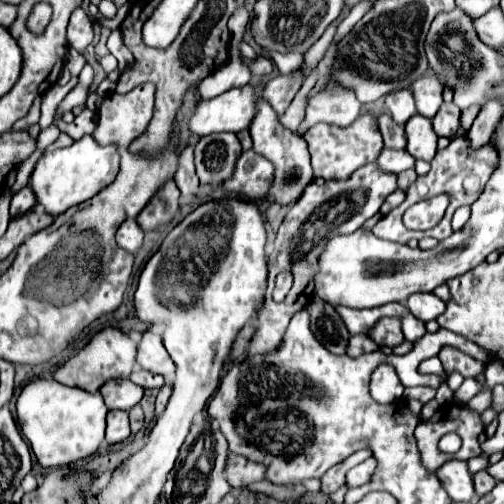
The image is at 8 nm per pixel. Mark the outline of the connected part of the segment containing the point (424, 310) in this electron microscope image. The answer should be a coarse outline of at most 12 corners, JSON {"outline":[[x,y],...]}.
{"outline":[[416,292],[406,300],[418,320],[430,322],[444,312],[434,294]]}

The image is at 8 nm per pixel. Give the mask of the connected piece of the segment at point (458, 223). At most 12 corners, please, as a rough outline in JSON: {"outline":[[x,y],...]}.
{"outline":[[470,206],[458,208],[452,228],[460,230],[470,218]]}

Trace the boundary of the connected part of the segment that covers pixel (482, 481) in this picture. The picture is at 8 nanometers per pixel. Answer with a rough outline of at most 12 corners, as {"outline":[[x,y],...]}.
{"outline":[[486,470],[474,474],[476,496],[488,494],[494,480]]}

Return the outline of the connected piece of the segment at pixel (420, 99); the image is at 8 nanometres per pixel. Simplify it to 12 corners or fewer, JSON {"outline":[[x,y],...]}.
{"outline":[[424,76],[412,84],[418,114],[434,118],[442,104],[442,82]]}

